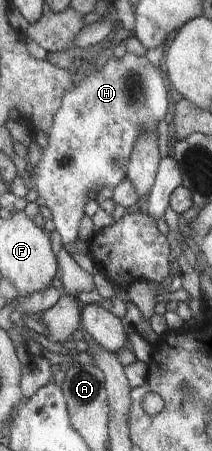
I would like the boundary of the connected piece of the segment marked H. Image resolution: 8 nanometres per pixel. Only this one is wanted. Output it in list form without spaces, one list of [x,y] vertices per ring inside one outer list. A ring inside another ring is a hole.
[[[126,53],[122,59],[114,59],[112,56],[106,61],[106,64],[100,71],[97,71],[93,67],[85,67],[84,69],[81,69],[79,77],[79,82],[74,84],[71,89],[64,91],[64,94],[61,96],[60,107],[57,108],[57,111],[53,116],[53,125],[48,133],[48,145],[44,147],[42,158],[38,161],[38,165],[30,169],[30,178],[32,181],[30,186],[34,186],[36,193],[38,193],[38,198],[42,199],[42,201],[46,203],[46,207],[52,212],[52,220],[56,226],[55,231],[60,234],[64,246],[67,244],[74,244],[79,239],[79,226],[82,218],[85,216],[85,206],[91,199],[91,196],[95,192],[99,193],[105,187],[116,188],[126,178],[125,172],[127,171],[129,158],[140,137],[144,133],[148,136],[158,137],[158,125],[160,125],[162,121],[165,121],[166,114],[168,113],[168,89],[166,89],[166,85],[164,85],[165,81],[162,78],[162,75],[156,70],[156,67],[151,65],[150,61],[148,61],[145,56],[136,57],[136,55],[132,55],[132,53]]]

